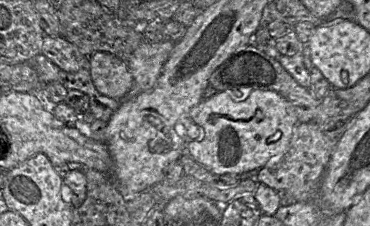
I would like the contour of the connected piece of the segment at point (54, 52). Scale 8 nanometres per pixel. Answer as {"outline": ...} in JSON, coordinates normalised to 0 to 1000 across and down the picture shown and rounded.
{"outline":[[[122,155],[114,235],[162,305],[200,323],[238,301],[241,257],[170,159]]]}

